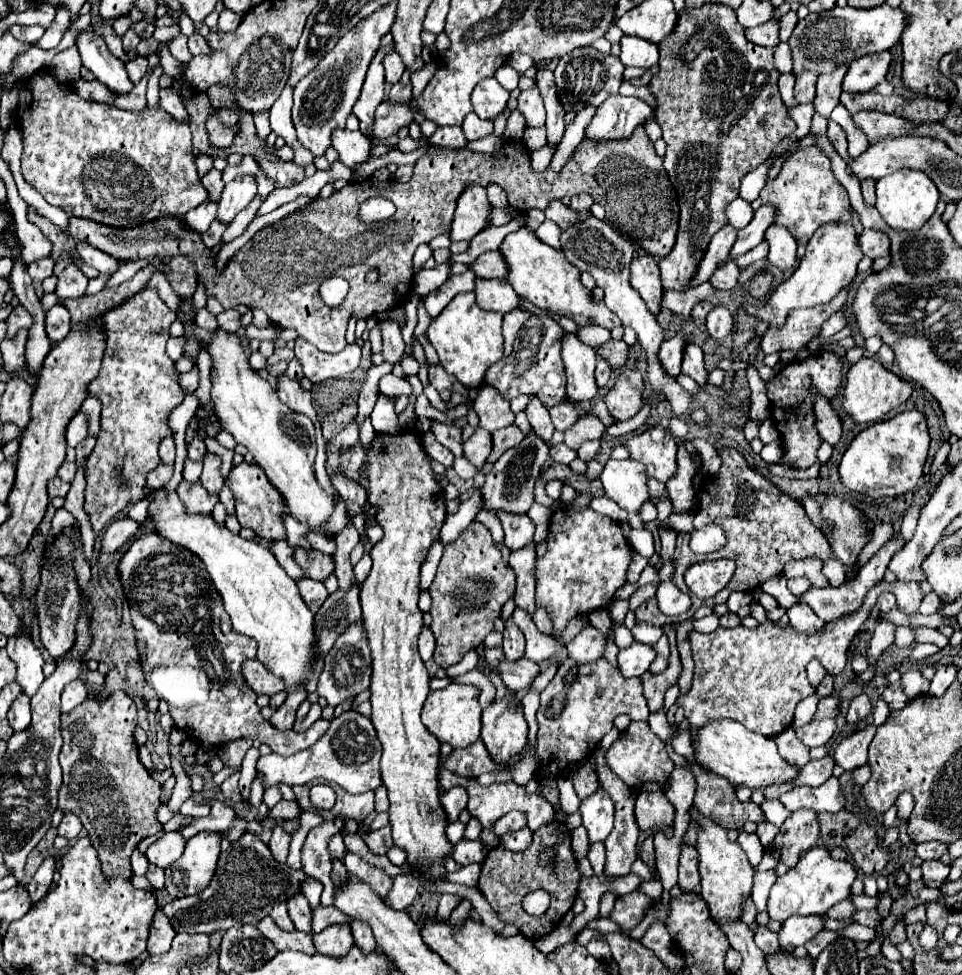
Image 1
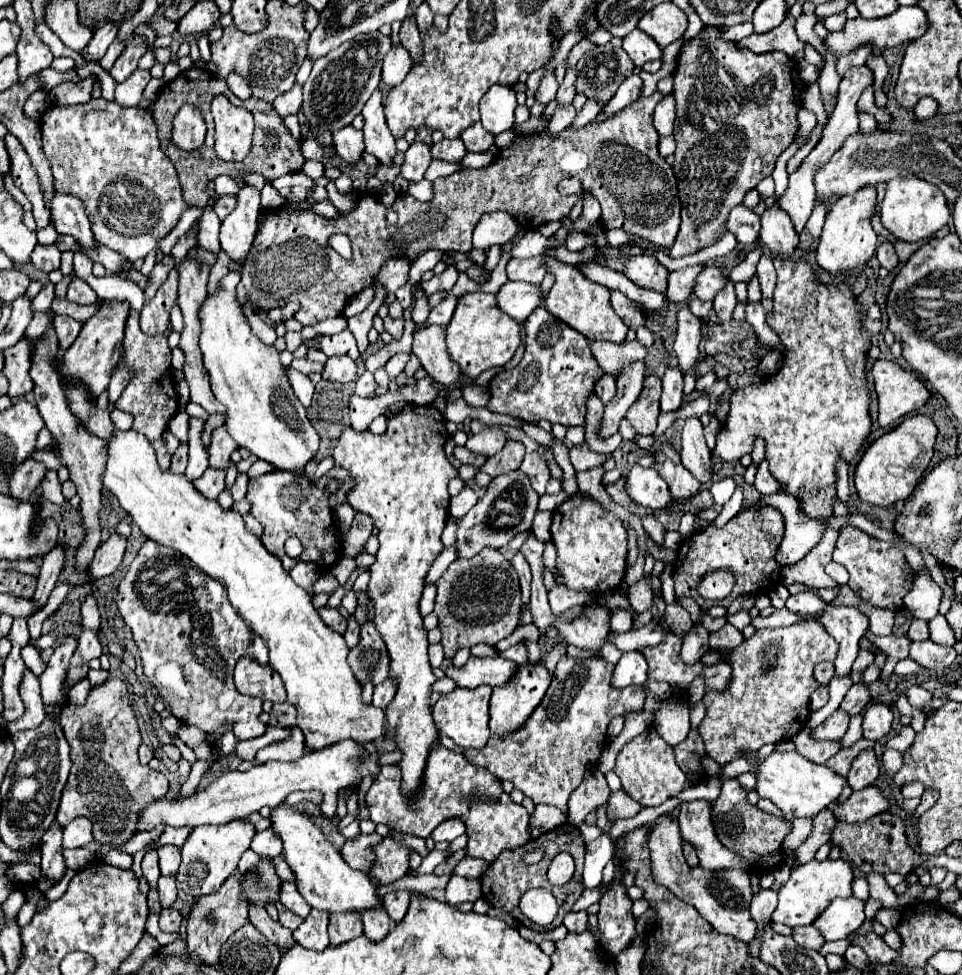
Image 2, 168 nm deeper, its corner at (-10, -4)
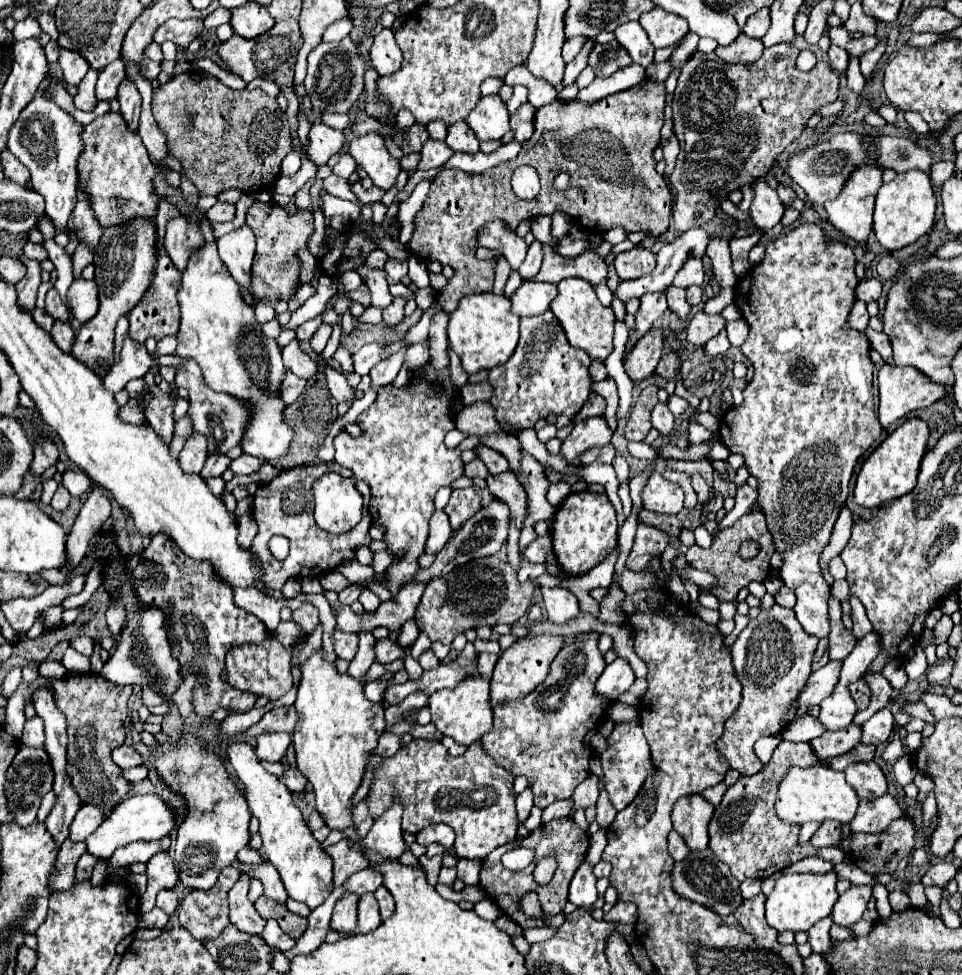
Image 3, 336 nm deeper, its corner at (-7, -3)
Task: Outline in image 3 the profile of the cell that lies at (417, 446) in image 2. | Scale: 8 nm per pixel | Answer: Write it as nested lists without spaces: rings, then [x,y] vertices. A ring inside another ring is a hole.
[[[426,362],[412,370],[406,386],[384,386],[378,390],[374,404],[356,418],[356,424],[362,428],[358,438],[352,438],[348,432],[340,432],[334,438],[334,460],[350,468],[356,480],[364,480],[372,488],[370,514],[376,524],[386,526],[384,542],[388,550],[404,552],[404,558],[394,560],[386,570],[386,588],[392,592],[392,598],[418,572],[418,556],[424,552],[428,520],[434,514],[434,494],[464,472],[460,450],[450,450],[444,444],[444,436],[454,428],[452,408],[456,398],[458,388],[450,380],[450,368],[436,370]]]

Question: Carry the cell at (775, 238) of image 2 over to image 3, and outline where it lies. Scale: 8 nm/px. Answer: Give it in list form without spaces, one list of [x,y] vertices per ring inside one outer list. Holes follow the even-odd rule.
[[[756,178],[752,182],[752,188],[754,188],[754,200],[750,206],[752,222],[758,230],[768,232],[770,228],[774,228],[780,222],[780,218],[784,214],[784,206],[782,206],[776,190],[770,188],[764,178]]]

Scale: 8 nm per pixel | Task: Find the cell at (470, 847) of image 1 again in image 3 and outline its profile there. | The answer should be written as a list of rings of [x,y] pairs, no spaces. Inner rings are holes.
[[[458,860],[456,872],[458,872],[458,878],[460,878],[464,884],[478,884],[480,860]]]

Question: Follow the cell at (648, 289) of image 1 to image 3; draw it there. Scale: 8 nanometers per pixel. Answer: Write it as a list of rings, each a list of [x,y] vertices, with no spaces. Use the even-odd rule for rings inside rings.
[[[636,246],[628,252],[620,252],[614,260],[614,266],[620,280],[632,280],[640,278],[640,274],[650,274],[652,268],[656,266],[656,256],[652,248]]]

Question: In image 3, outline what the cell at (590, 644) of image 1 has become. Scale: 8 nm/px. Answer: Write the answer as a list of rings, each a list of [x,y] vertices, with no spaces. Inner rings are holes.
[[[542,588],[542,596],[548,620],[554,624],[564,624],[576,614],[580,614],[578,600],[568,588]]]

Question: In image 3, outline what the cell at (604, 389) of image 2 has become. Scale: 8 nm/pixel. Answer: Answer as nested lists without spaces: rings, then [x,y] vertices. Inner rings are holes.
[[[590,394],[588,402],[582,406],[582,410],[572,418],[572,424],[578,424],[582,420],[588,420],[588,418],[594,418],[594,416],[602,416],[604,414],[604,408],[606,408],[606,400],[598,394]]]

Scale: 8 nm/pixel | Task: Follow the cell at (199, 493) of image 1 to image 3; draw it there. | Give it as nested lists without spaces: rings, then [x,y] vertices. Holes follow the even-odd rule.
[[[208,454],[206,464],[204,464],[200,476],[202,476],[202,478],[208,478],[208,476],[222,476],[222,474],[228,470],[230,462],[232,462],[232,460],[230,460],[228,456],[224,456],[224,454]]]

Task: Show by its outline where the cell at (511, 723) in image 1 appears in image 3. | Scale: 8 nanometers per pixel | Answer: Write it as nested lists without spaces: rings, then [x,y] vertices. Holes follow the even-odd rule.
[[[528,634],[524,638],[518,638],[508,650],[504,650],[500,654],[494,674],[490,678],[492,706],[496,706],[496,702],[508,700],[508,698],[522,698],[524,694],[530,694],[546,678],[548,666],[552,664],[552,658],[560,652],[562,644],[564,644],[564,636]]]

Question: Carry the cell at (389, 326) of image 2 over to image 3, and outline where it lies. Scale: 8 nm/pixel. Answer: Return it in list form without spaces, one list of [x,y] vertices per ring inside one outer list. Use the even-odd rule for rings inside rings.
[[[394,298],[390,306],[384,308],[384,322],[394,326],[394,324],[400,324],[404,320],[404,304],[406,304],[406,298]]]

